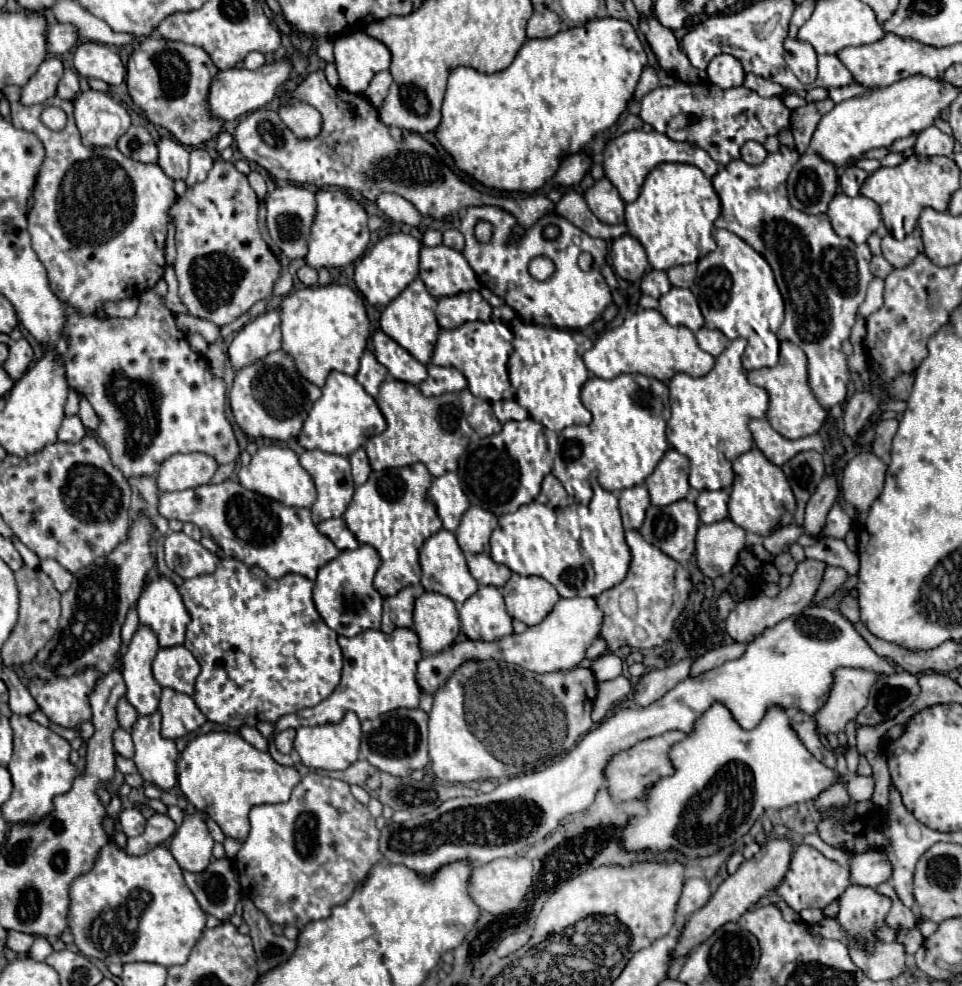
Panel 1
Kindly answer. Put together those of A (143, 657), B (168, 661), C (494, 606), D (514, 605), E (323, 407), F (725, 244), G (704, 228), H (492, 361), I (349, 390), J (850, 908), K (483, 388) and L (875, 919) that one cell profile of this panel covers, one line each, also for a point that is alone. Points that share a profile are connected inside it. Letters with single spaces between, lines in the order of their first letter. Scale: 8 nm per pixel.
A
B
C
D
E I
F
G
H K
J L

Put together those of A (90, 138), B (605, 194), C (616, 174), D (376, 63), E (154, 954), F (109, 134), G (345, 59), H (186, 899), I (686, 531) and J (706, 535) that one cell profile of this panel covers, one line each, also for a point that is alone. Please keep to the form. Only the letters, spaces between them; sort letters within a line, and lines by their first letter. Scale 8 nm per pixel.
A F
B
C
D G
E H
I
J

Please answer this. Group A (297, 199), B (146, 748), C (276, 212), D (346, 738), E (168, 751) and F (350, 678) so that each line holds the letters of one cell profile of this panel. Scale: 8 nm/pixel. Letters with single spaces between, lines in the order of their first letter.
A C
B E
D
F

